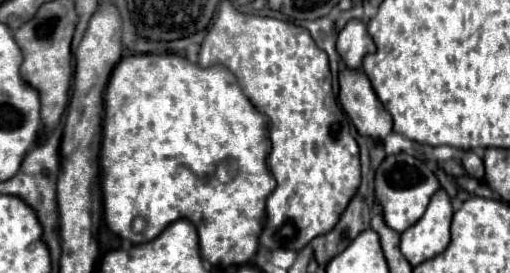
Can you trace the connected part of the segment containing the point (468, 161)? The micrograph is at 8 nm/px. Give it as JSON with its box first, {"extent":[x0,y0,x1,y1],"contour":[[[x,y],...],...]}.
{"extent":[462,151,484,179],"contour":[[[464,151],[462,165],[464,165],[464,169],[466,169],[466,173],[470,177],[474,177],[474,179],[482,179],[484,177],[484,163],[482,163],[482,159],[476,153]]]}

